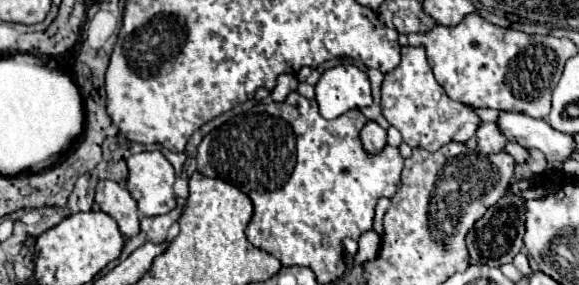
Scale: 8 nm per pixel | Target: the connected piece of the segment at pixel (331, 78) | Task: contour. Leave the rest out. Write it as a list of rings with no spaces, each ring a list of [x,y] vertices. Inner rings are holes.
[[[337,65],[327,69],[317,81],[315,99],[319,113],[325,119],[335,119],[349,109],[371,105],[371,83],[355,65]]]

